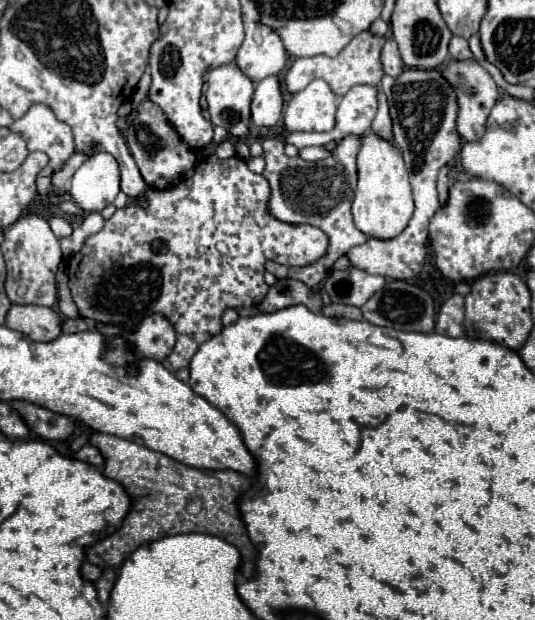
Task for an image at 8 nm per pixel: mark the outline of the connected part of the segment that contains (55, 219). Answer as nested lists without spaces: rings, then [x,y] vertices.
[[[51,214],[49,216],[49,224],[51,224],[51,230],[53,230],[53,234],[57,238],[65,238],[65,236],[69,236],[73,232],[71,224],[63,216],[59,216],[59,214]]]

